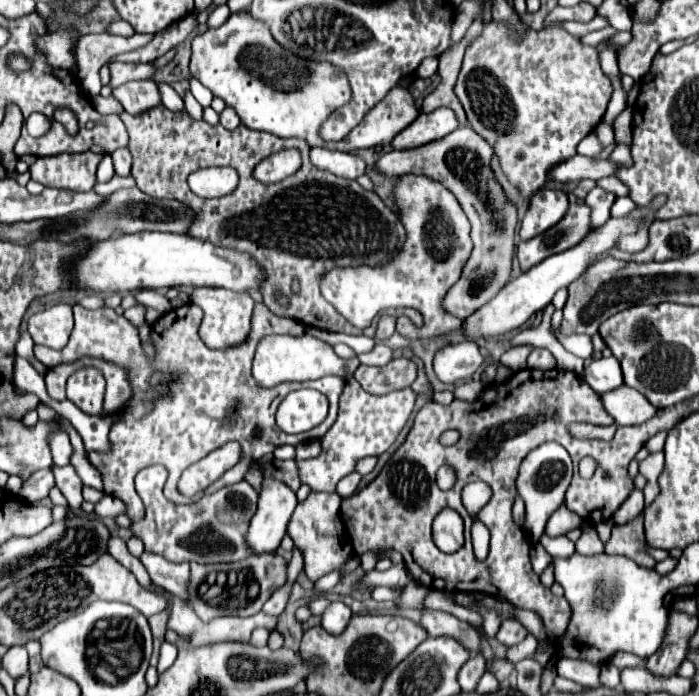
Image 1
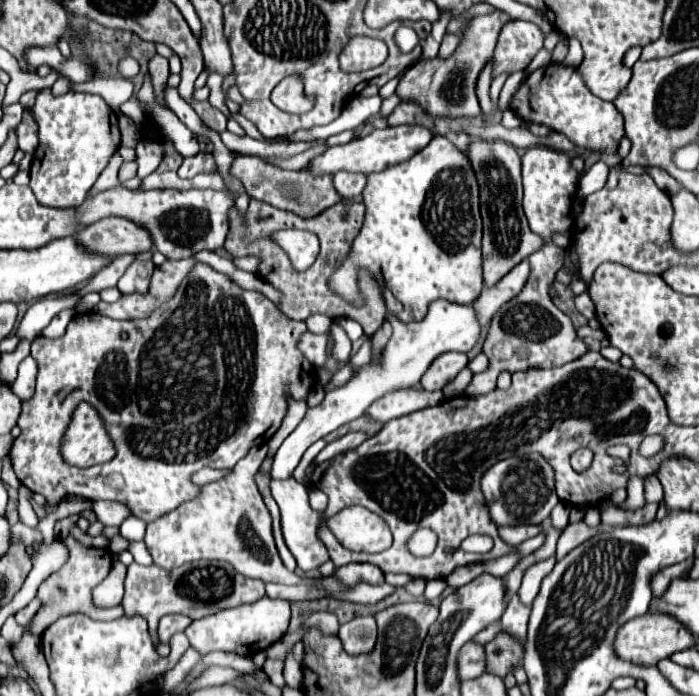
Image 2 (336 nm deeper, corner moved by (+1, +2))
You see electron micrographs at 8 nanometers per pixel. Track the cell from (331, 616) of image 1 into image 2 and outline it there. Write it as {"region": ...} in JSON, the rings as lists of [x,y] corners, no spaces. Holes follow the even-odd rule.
{"region":[[[373,616],[353,618],[339,628],[339,640],[347,654],[365,654],[373,650],[377,640],[377,624]]]}

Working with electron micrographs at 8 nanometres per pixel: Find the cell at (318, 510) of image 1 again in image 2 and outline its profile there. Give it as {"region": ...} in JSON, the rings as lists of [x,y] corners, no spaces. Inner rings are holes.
{"region":[[[289,478],[289,480],[285,480],[285,482],[273,480],[273,482],[271,482],[271,492],[273,492],[275,502],[279,504],[279,510],[281,510],[281,528],[283,528],[285,544],[287,544],[287,548],[291,550],[291,554],[295,556],[297,566],[299,566],[303,572],[309,572],[309,570],[315,570],[315,568],[319,568],[321,564],[325,564],[325,562],[329,560],[329,554],[327,554],[325,544],[319,542],[319,540],[321,540],[321,538],[319,538],[319,528],[321,528],[321,524],[323,524],[325,514],[311,508],[307,488],[305,488],[303,484],[299,484],[295,478]]]}

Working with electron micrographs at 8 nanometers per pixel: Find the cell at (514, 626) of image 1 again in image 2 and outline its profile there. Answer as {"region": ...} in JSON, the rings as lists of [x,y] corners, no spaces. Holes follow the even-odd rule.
{"region":[[[467,642],[461,648],[459,658],[459,680],[479,678],[487,672],[487,660],[485,660],[485,646],[479,642]]]}

